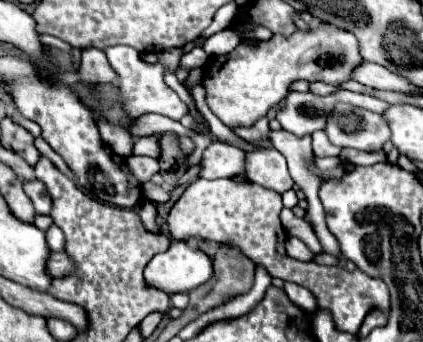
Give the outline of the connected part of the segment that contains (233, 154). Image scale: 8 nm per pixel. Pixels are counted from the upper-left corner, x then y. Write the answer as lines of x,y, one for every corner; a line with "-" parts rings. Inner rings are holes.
210,144
200,160
198,178
216,180
232,178
234,174
244,172
244,150
230,144

